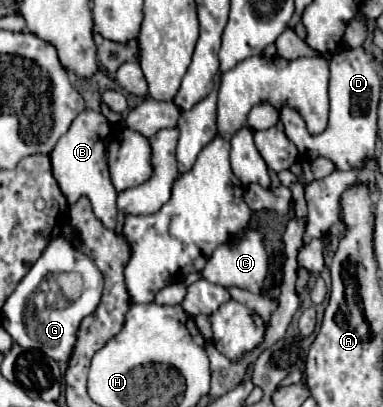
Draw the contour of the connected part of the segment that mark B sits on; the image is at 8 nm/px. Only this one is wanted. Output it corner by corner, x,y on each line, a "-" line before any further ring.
83,110
57,142
53,152
49,154
53,164
53,176
59,178
59,188
69,200
69,204
75,204
81,196
87,196
93,204
95,216
107,226
115,226
117,218
117,194
111,184
109,172
107,172
107,146
111,142
111,124
101,112

